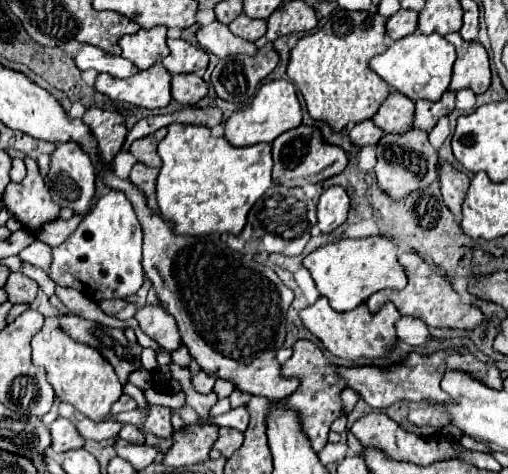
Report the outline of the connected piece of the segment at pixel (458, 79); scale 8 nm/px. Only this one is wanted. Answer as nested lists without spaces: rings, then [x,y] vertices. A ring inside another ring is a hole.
[[[452,32],[446,36],[448,42],[456,48],[456,62],[452,72],[452,84],[450,90],[458,92],[462,88],[470,88],[476,94],[482,94],[490,86],[490,62],[488,52],[480,42],[468,42],[458,32]]]

